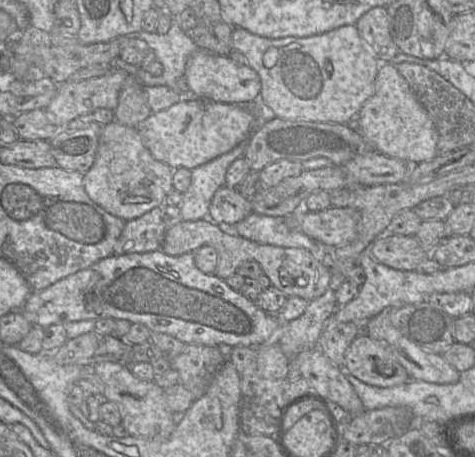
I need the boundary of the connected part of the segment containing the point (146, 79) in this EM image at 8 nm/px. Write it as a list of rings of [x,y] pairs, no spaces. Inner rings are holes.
[[[173,22],[165,34],[141,30],[139,37],[146,41],[156,59],[163,65],[160,76],[153,76],[140,66],[132,65],[137,73],[133,76],[144,87],[164,85],[177,89],[180,78],[184,76],[189,56],[198,49],[197,45]]]

